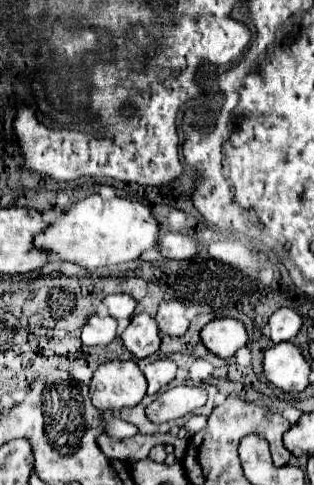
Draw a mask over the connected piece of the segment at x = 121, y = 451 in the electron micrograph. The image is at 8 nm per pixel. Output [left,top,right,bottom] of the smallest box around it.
[98,434,186,462]

